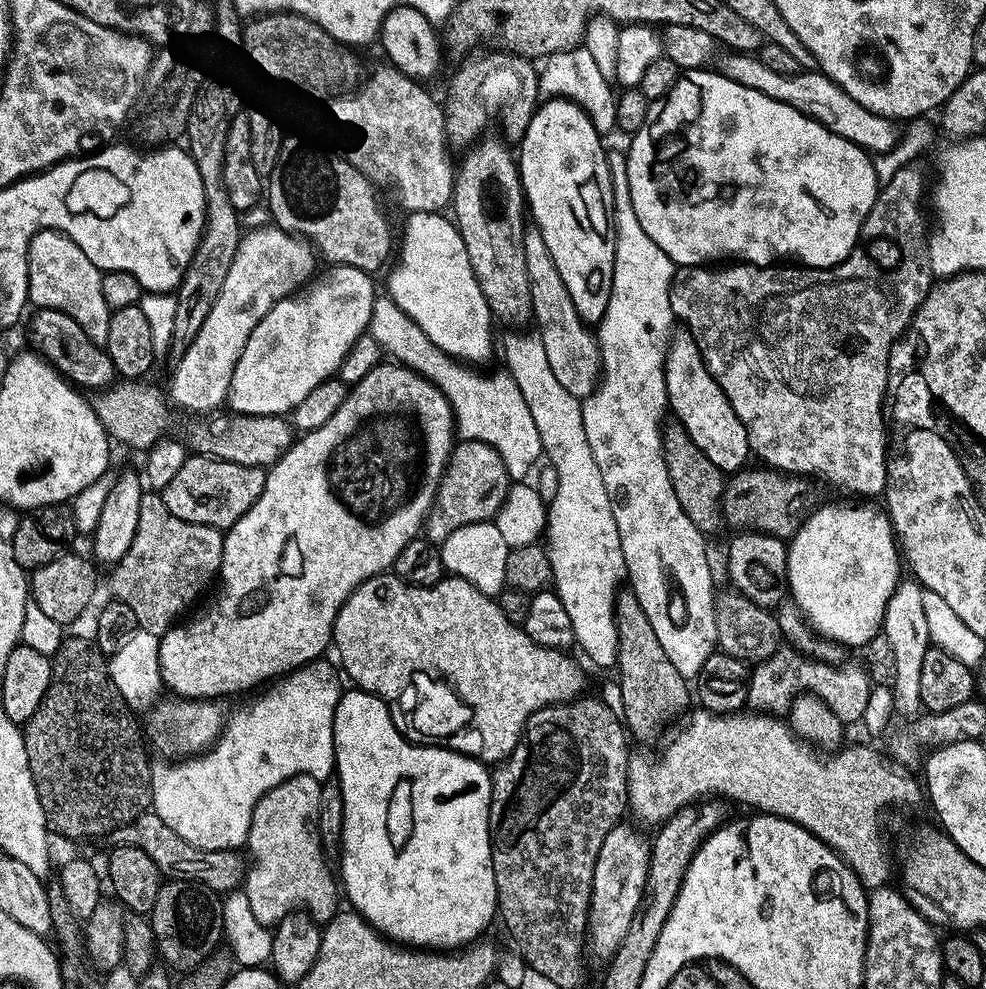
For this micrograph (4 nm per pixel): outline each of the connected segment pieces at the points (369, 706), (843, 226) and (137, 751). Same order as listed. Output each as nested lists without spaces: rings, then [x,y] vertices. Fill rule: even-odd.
[[[359,690],[345,691],[340,697],[334,718],[334,746],[336,747],[335,779],[340,779],[340,796],[344,799],[344,857],[340,860],[340,872],[344,875],[342,892],[348,895],[353,909],[359,912],[389,940],[421,950],[460,950],[479,941],[488,923],[498,916],[496,883],[492,869],[492,839],[488,833],[488,811],[492,801],[492,778],[489,769],[479,760],[453,752],[443,746],[425,746],[407,740],[396,729],[388,705],[378,696]]]
[[[704,68],[685,71],[664,99],[651,101],[642,130],[635,132],[631,137],[632,145],[626,148],[630,202],[634,202],[634,214],[638,214],[642,230],[650,234],[661,253],[676,266],[704,266],[709,262],[724,262],[729,258],[746,264],[772,266],[787,261],[784,260],[787,256],[793,256],[796,259],[793,261],[805,268],[833,268],[835,264],[841,264],[860,243],[860,231],[876,201],[878,181],[873,157],[854,142],[826,130],[826,126],[817,120],[794,110],[794,106],[766,98],[766,94],[758,94],[758,90],[750,90],[750,86],[734,82],[723,71],[710,71]]]
[[[68,638],[63,641],[60,648],[57,649],[55,655],[51,657],[51,661],[52,681],[50,682],[50,686],[46,690],[46,694],[42,698],[42,702],[38,706],[38,710],[34,710],[34,714],[28,719],[28,723],[23,725],[22,728],[26,744],[26,753],[30,764],[30,771],[33,774],[34,784],[37,787],[38,798],[41,799],[42,810],[45,811],[45,814],[47,816],[47,824],[49,826],[49,829],[51,829],[51,831],[55,833],[55,835],[57,832],[58,835],[65,836],[65,838],[68,840],[88,840],[91,838],[91,836],[104,836],[104,838],[108,838],[111,837],[112,832],[114,830],[118,830],[122,826],[126,826],[130,822],[134,822],[134,818],[138,818],[142,813],[147,812],[149,811],[149,809],[152,808],[152,773],[154,771],[154,764],[151,764],[151,762],[148,761],[148,754],[144,750],[144,744],[146,748],[146,742],[145,739],[142,737],[142,728],[141,725],[140,728],[138,725],[136,725],[136,720],[134,717],[132,717],[131,710],[128,709],[128,707],[130,707],[129,701],[125,698],[125,696],[122,695],[122,693],[119,692],[118,689],[116,689],[116,686],[112,681],[111,674],[109,672],[109,661],[106,659],[105,653],[101,652],[100,649],[96,647],[95,643],[93,643],[91,639],[70,640],[70,638]]]

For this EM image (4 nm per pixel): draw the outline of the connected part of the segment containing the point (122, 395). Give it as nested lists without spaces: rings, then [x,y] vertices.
[[[124,378],[113,382],[107,388],[97,391],[96,397],[91,397],[90,403],[96,411],[98,422],[102,422],[105,432],[113,441],[129,444],[132,448],[147,450],[157,444],[168,428],[168,408],[170,400],[152,384],[144,384],[140,378]]]

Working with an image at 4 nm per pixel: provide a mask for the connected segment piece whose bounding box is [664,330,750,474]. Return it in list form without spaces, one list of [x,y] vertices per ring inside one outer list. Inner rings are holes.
[[[676,330],[668,342],[668,353],[664,359],[664,381],[671,415],[690,434],[694,446],[726,474],[739,472],[750,460],[750,449],[746,438],[746,426],[738,422],[738,414],[730,406],[722,386],[714,382],[694,338],[686,330]]]

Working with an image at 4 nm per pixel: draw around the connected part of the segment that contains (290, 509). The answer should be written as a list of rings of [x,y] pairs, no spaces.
[[[382,362],[377,368],[370,370],[370,374],[366,374],[366,378],[351,385],[347,389],[345,401],[342,402],[342,406],[338,406],[334,416],[327,419],[326,424],[319,426],[318,429],[303,433],[289,446],[286,454],[282,454],[278,463],[267,469],[266,486],[262,490],[258,502],[254,502],[254,506],[250,506],[250,510],[246,510],[246,514],[242,514],[242,518],[238,518],[238,522],[234,522],[231,528],[224,532],[224,549],[218,573],[220,593],[217,594],[216,601],[201,616],[173,624],[160,637],[158,662],[163,687],[169,688],[172,691],[169,693],[180,698],[213,700],[221,698],[220,696],[230,696],[234,692],[244,692],[247,688],[262,683],[263,680],[270,680],[274,676],[283,677],[319,661],[323,657],[320,655],[327,648],[329,651],[334,622],[338,618],[338,610],[342,610],[346,598],[350,598],[350,594],[362,582],[366,582],[372,576],[387,573],[398,558],[398,554],[402,554],[402,546],[406,546],[411,540],[417,539],[421,535],[424,519],[428,517],[428,511],[436,497],[436,491],[448,465],[456,435],[456,423],[453,420],[450,402],[443,396],[443,392],[438,386],[432,384],[426,377],[420,376],[412,368],[405,367],[399,362]]]

